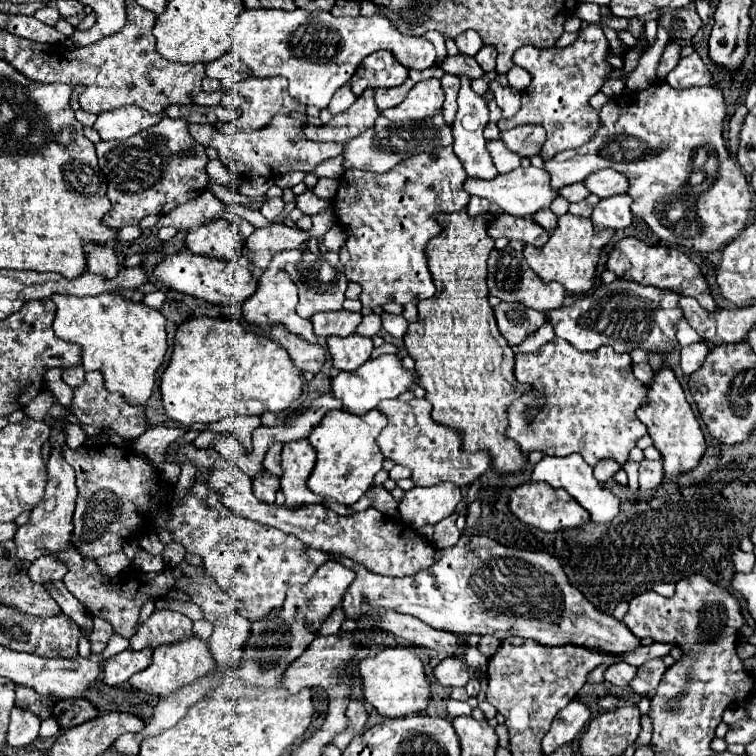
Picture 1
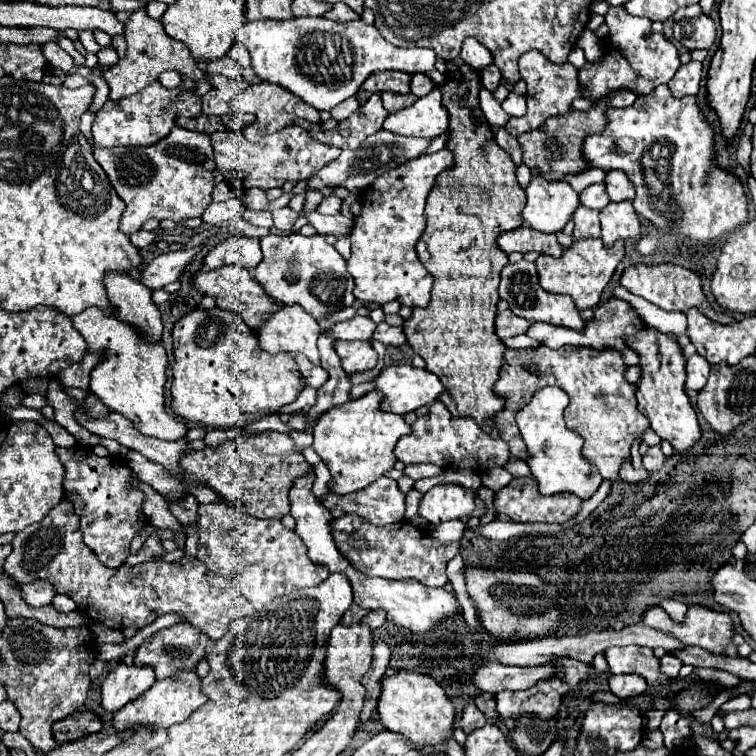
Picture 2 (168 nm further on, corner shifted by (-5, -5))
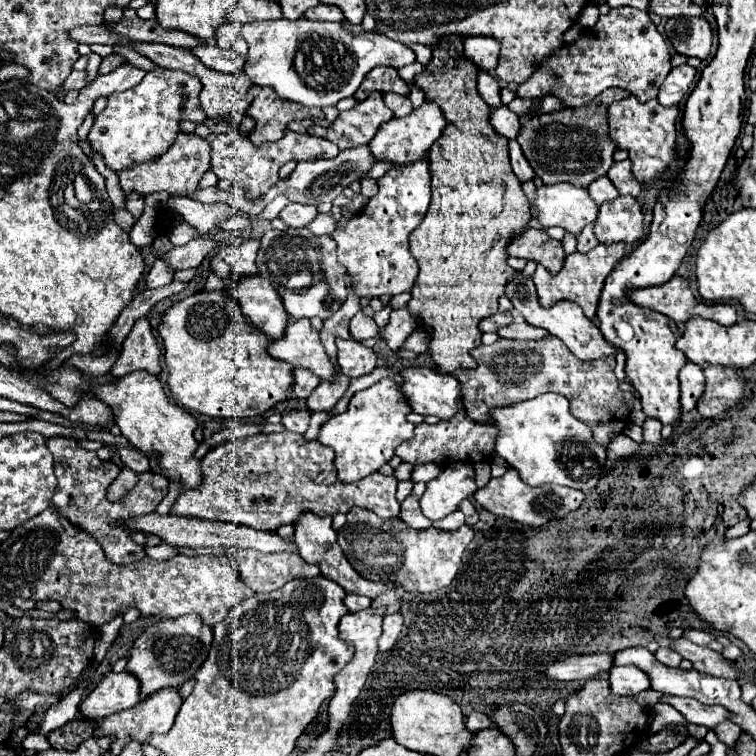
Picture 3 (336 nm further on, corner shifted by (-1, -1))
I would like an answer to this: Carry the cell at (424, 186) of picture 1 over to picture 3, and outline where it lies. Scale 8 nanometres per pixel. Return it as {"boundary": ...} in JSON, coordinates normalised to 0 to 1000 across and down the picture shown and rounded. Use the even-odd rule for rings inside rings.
{"boundary":[[[565,212],[517,222],[509,233],[504,233],[499,238],[499,243],[501,243],[499,259],[488,262],[485,272],[480,278],[475,278],[454,304],[440,307],[440,317],[446,320],[446,341],[459,354],[459,360],[464,365],[464,384],[475,394],[480,394],[480,392],[493,394],[493,392],[507,392],[507,389],[522,392],[530,386],[541,386],[549,378],[552,347],[541,333],[541,310],[557,296],[557,291],[567,275],[567,265],[570,265],[567,238],[570,238],[570,228],[567,228]]]}

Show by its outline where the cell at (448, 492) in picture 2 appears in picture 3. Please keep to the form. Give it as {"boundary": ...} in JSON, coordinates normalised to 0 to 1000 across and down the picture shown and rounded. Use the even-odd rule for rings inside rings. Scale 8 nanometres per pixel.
{"boundary":[[[594,614],[589,622],[565,638],[565,648],[557,659],[557,675],[567,688],[589,685],[597,677],[607,675],[607,667],[626,656],[628,624],[623,614]]]}

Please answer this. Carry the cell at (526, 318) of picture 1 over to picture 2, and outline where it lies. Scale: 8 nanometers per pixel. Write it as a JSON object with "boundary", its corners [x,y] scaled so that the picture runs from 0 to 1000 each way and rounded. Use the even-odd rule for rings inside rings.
{"boundary":[[[668,410],[668,413],[660,413],[660,415],[657,415],[655,442],[665,450],[665,447],[673,447],[673,444],[694,442],[700,431],[702,431],[702,426],[697,426],[694,421],[681,418],[676,410]]]}

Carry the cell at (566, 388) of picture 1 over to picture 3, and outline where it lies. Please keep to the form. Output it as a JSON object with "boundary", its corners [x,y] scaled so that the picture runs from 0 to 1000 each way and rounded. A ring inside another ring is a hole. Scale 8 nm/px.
{"boundary":[[[734,444],[710,450],[710,452],[705,452],[705,450],[660,450],[657,455],[628,460],[623,468],[631,476],[631,487],[602,492],[602,500],[610,505],[610,516],[618,529],[642,532],[647,540],[660,540],[660,537],[676,537],[679,532],[687,532],[687,529],[700,529],[702,524],[710,524],[716,519],[739,519],[753,526],[755,548],[782,566],[784,582],[798,593],[803,593],[813,577],[824,574],[827,563],[832,561],[832,548],[837,542],[840,524],[835,519],[819,516],[819,503],[811,495],[813,471],[771,479],[763,471],[758,471],[755,463]]]}

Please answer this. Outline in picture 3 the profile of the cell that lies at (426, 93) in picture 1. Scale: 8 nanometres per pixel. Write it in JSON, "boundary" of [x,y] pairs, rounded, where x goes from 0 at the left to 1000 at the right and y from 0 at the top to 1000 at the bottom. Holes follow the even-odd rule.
{"boundary":[[[565,132],[554,143],[549,143],[541,153],[517,156],[515,161],[509,161],[499,172],[496,183],[488,188],[488,196],[491,196],[491,201],[496,204],[499,212],[517,212],[522,217],[544,217],[544,214],[552,214],[557,209],[562,209],[560,204],[583,180],[589,167],[591,167],[591,161],[589,161],[589,153],[586,153],[583,143],[573,132]]]}

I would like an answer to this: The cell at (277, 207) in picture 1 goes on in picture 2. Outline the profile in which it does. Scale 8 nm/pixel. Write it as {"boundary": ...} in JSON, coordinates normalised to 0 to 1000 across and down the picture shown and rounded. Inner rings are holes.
{"boundary":[[[382,272],[369,275],[369,278],[361,278],[358,283],[361,283],[361,291],[364,291],[364,302],[372,304],[372,307],[385,307],[390,291],[396,288],[396,283],[388,280]]]}

